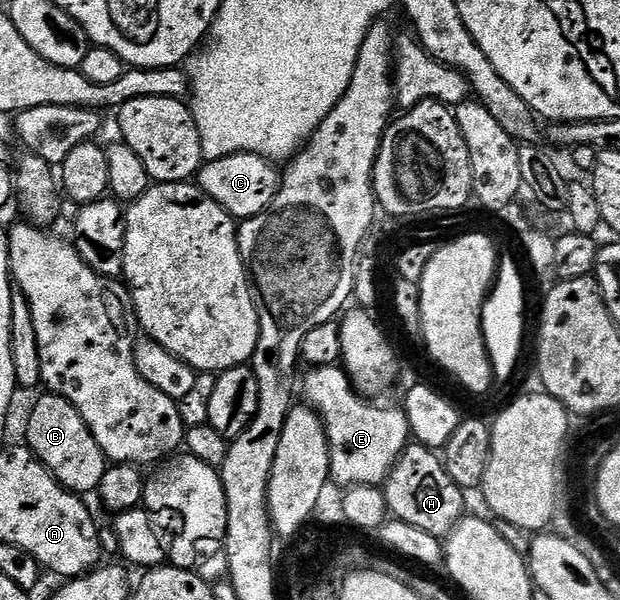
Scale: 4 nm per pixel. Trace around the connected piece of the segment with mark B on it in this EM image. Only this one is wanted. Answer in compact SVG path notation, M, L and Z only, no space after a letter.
M46 392L44 396L34 403L33 410L29 413L29 422L25 425L24 440L28 449L70 493L96 494L107 470L104 451L99 447L99 443L95 443L95 435L91 435L87 423L83 423L83 415L79 415L71 402L51 392Z

